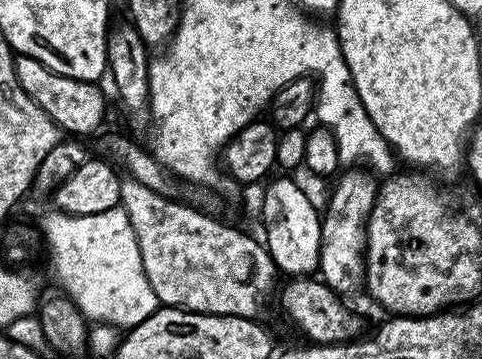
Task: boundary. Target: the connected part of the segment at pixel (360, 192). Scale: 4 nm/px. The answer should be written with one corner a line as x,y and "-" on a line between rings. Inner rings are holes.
346,175
334,187
330,204
321,216
322,248
318,271
322,282
341,297
348,297
364,283
364,256
366,253
366,222
370,219
378,187
366,175

